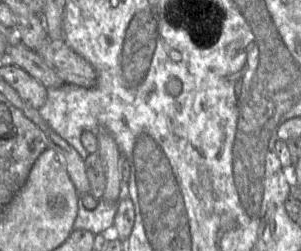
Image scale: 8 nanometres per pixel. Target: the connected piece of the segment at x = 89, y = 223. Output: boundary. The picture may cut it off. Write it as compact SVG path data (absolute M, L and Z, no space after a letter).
M98 199L98 205L93 210L87 210L78 200L78 212L73 224L74 230L88 230L99 234L114 227L114 218L117 212L117 203Z

